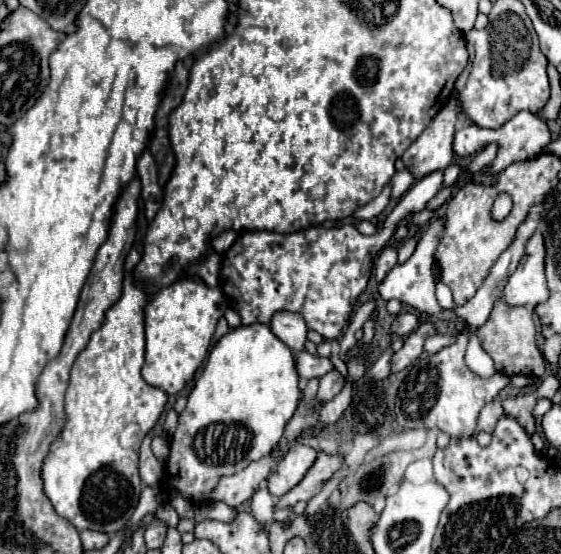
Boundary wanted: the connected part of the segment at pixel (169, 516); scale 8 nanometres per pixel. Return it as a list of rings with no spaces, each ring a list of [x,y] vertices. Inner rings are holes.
[[[161,505],[161,507],[155,511],[155,517],[161,519],[161,521],[165,521],[169,527],[177,527],[177,523],[179,523],[179,515],[175,513],[173,507],[167,507],[167,505]]]

